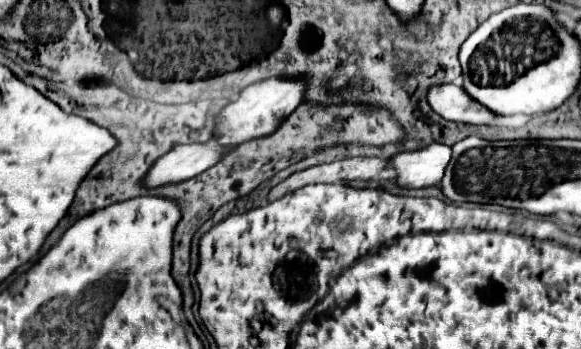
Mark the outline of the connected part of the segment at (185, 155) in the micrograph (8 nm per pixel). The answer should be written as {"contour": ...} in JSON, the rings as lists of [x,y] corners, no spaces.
{"contour":[[[214,138],[206,144],[186,144],[182,148],[174,148],[174,152],[168,152],[152,164],[142,184],[146,188],[160,188],[190,180],[214,166],[222,152],[224,148]]]}

